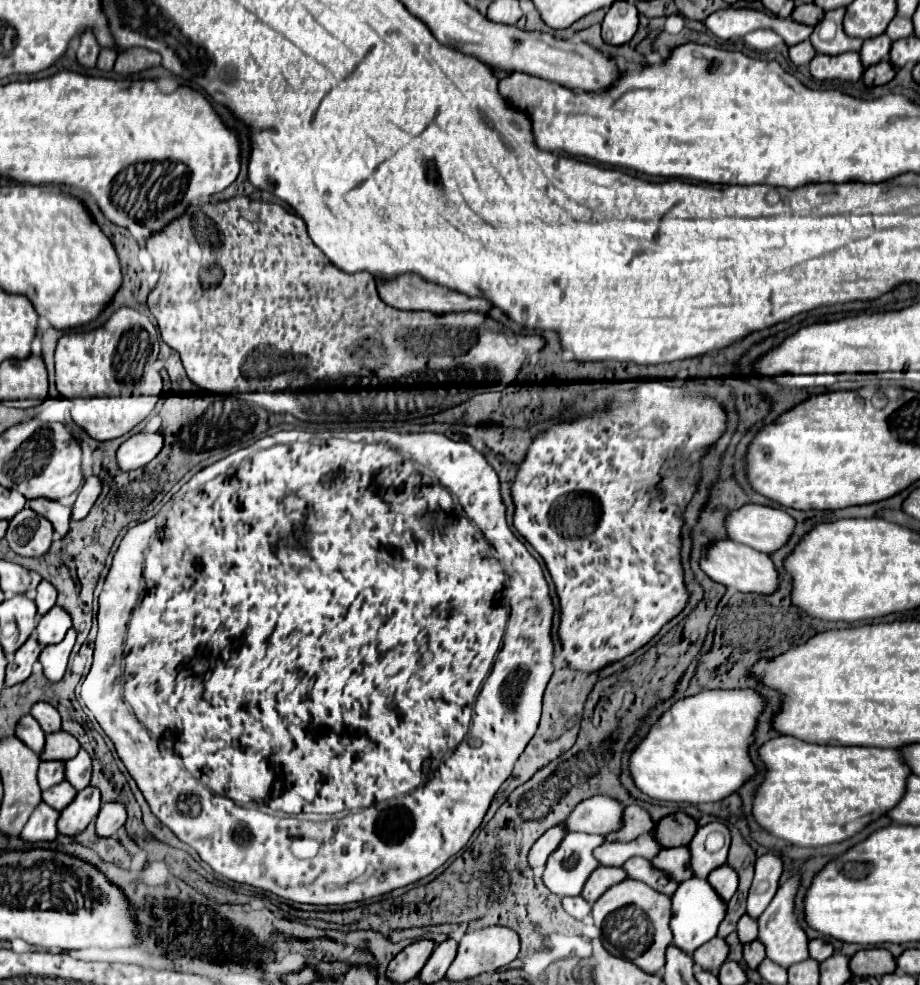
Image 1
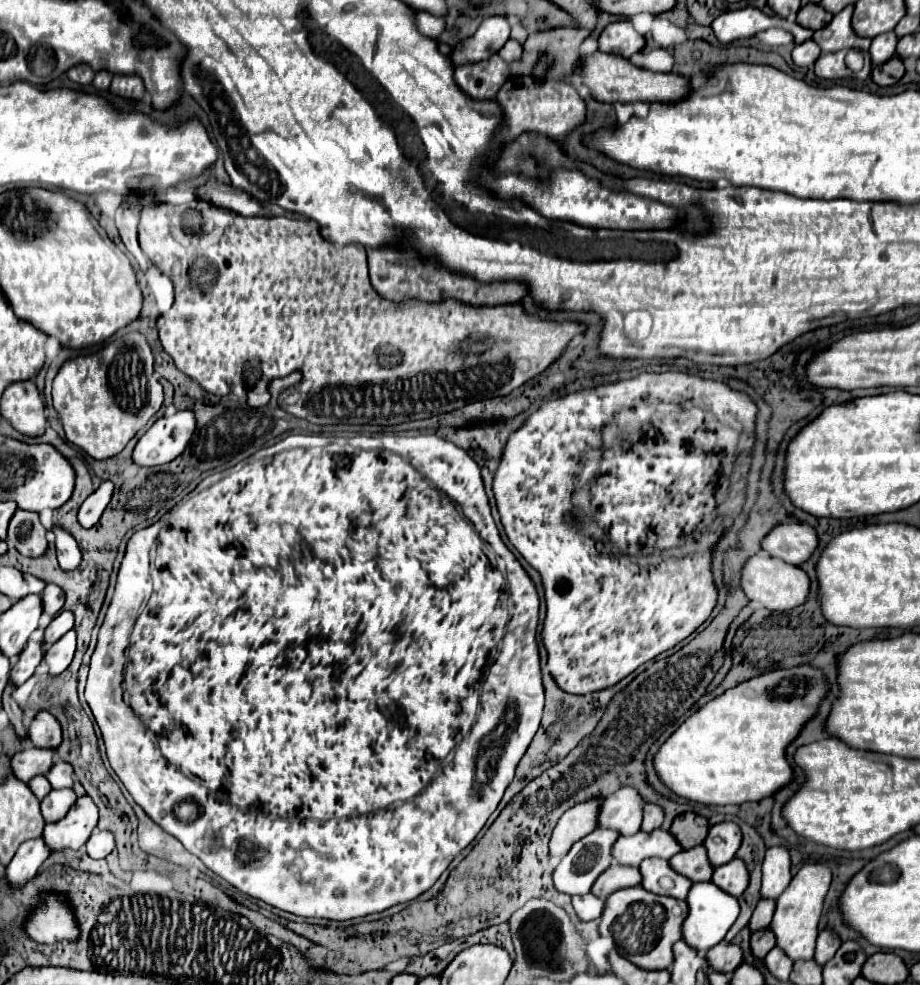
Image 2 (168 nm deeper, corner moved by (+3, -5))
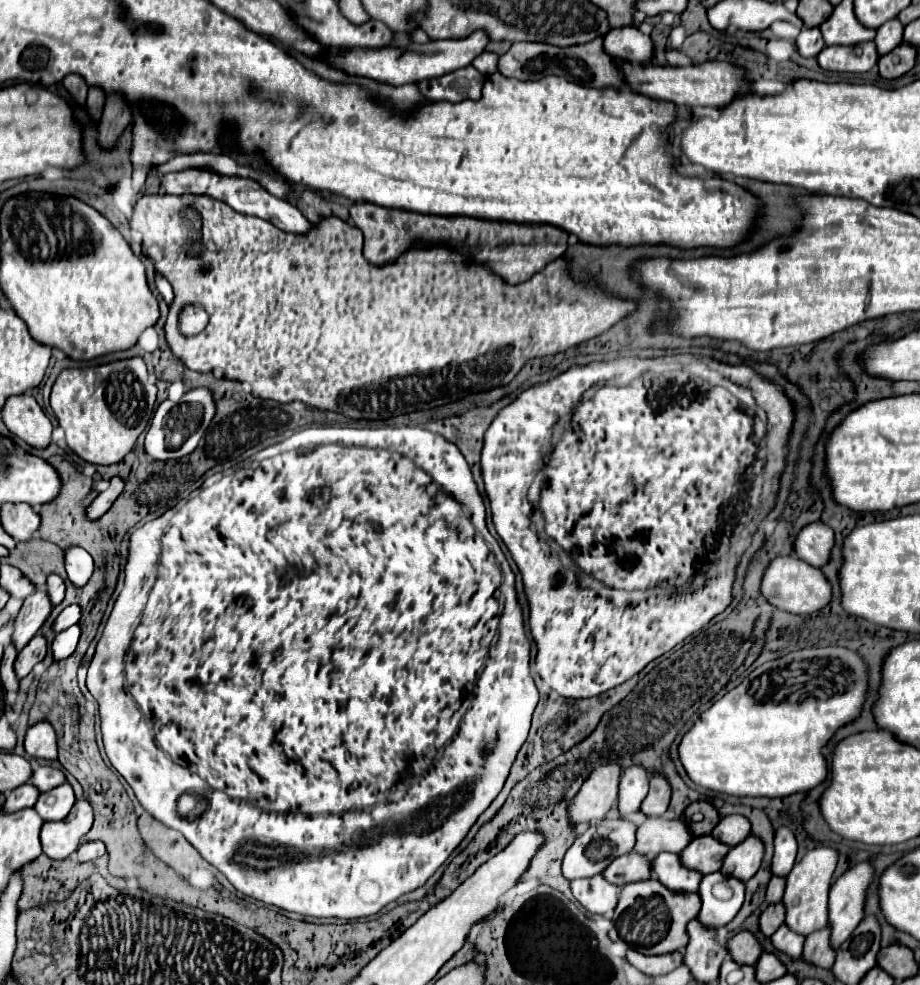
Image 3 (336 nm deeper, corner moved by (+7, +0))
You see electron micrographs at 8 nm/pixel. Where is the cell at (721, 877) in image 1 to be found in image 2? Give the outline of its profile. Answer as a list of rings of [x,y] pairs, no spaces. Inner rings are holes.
[[[735,857],[733,861],[717,867],[711,881],[717,883],[723,891],[739,897],[749,885],[749,871],[745,869],[745,863]]]

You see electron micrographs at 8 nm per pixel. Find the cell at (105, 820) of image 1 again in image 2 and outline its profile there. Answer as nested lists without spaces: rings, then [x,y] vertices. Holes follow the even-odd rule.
[[[95,829],[85,845],[85,851],[91,859],[105,859],[111,851],[115,849],[115,841],[113,841],[113,835],[107,833],[107,831],[99,831]]]

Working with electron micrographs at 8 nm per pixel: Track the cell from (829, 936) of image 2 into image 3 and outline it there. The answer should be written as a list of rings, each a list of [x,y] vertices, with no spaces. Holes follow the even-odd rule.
[[[863,862],[847,870],[829,892],[829,928],[831,948],[839,948],[853,928],[863,920],[865,890],[873,878],[873,868]]]

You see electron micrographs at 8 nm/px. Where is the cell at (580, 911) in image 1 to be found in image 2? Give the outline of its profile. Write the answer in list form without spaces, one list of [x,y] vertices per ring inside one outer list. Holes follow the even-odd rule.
[[[587,893],[585,897],[573,897],[573,907],[581,921],[593,921],[599,919],[605,909],[605,899],[595,897],[593,893]]]

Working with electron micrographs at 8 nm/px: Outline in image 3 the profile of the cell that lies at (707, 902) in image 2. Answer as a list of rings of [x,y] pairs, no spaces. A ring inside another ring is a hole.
[[[713,872],[709,876],[703,876],[701,884],[699,884],[699,896],[701,896],[701,910],[697,920],[705,926],[705,928],[719,928],[719,926],[727,926],[735,914],[739,912],[743,898],[745,898],[745,884],[735,880],[735,878],[727,878],[721,876],[721,872]],[[725,882],[731,890],[733,896],[729,900],[719,900],[713,896],[713,886]]]

